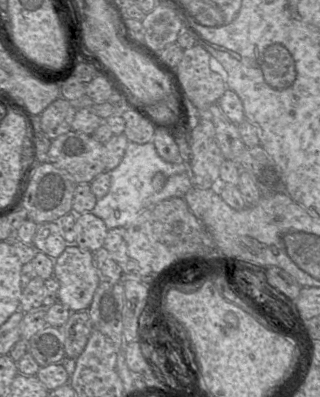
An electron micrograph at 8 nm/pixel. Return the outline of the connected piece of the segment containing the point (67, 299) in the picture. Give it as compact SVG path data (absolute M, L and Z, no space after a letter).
M68 244L54 259L53 277L59 283L57 301L71 312L88 310L101 282L94 266L93 252Z

